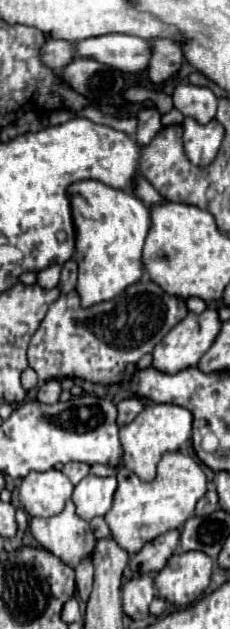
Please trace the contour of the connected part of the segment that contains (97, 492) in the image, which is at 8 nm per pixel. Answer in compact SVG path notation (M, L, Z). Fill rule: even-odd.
M87 475L75 485L73 503L77 515L85 521L91 521L97 515L105 515L113 505L113 495L117 489L115 477L93 477Z

